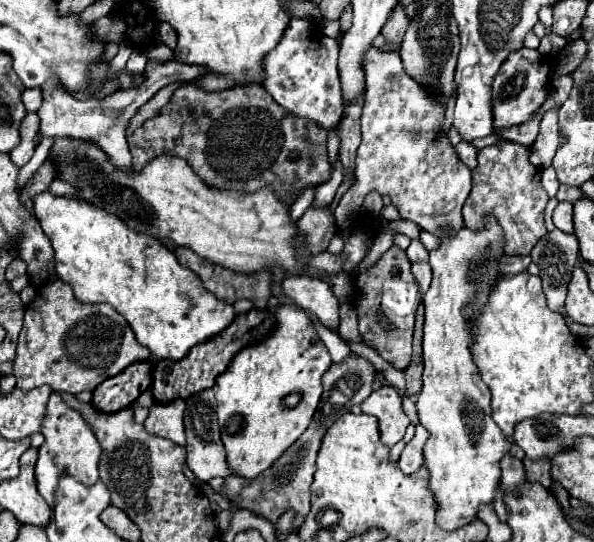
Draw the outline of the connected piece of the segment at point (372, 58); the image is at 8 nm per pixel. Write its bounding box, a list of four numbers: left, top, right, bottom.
[335,48,471,236]

